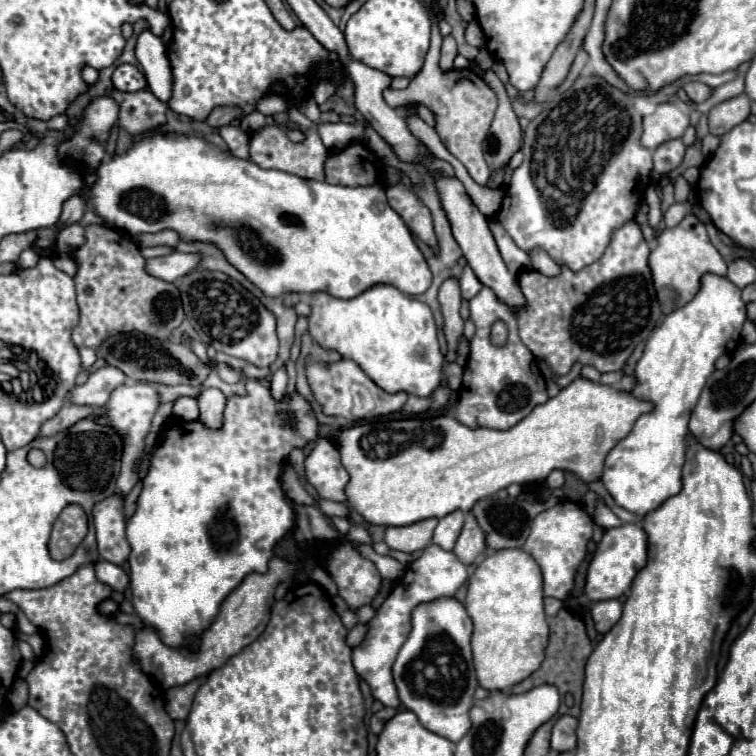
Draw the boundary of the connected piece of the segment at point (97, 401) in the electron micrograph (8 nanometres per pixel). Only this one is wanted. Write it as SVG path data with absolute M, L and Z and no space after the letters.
M99 367L89 375L89 379L83 385L73 387L69 403L73 405L89 405L93 409L103 407L111 395L111 391L119 385L123 385L127 377L115 369L115 367Z

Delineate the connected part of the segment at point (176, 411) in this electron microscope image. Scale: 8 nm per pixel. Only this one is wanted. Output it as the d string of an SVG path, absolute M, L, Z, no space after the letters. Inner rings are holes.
M179 397L173 405L173 415L183 421L197 421L199 419L199 407L197 399L193 397Z

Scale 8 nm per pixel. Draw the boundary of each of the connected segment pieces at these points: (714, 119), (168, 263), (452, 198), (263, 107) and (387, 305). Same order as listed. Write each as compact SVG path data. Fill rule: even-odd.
M741 93L733 99L715 105L709 111L709 133L721 137L727 131L731 131L735 125L743 123L749 117L749 103L751 99L745 93Z
M169 253L169 255L145 261L147 273L151 273L151 277L159 277L161 281L167 281L167 283L173 283L179 277L191 273L193 269L197 269L197 265L199 265L199 257L189 255L189 253Z
M433 177L433 179L435 179L435 187L437 187L437 193L439 193L439 199L441 199L441 207L443 207L445 215L447 215L447 219L451 223L453 237L459 243L469 267L473 269L473 273L477 275L477 279L485 287L493 289L493 293L497 295L499 301L509 305L515 313L521 311L527 305L527 301L525 301L525 297L521 293L517 277L511 277L509 269L505 267L505 263L503 263L503 259L499 255L499 249L495 245L493 233L489 229L487 217L471 203L471 199L469 199L469 195L467 195L467 191L465 191L465 187L463 187L463 183L459 179L455 179L455 177Z
M265 95L257 101L255 109L263 115L277 115L287 109L287 101L285 101L285 97L279 97L279 95Z
M375 285L353 299L337 299L327 293L313 293L309 297L309 305L313 311L307 321L313 339L321 347L335 349L345 359L355 361L383 391L387 393L405 391L415 397L429 397L439 387L443 377L443 355L437 341L437 327L433 321L433 313L425 303L401 293L393 285Z

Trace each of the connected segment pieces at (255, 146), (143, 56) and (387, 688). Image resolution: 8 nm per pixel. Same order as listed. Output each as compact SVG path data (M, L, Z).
M265 125L263 129L251 133L251 137L249 137L249 159L265 169L281 169L281 171L299 175L303 179L323 181L325 179L323 163L325 163L329 151L323 145L323 141L315 129L307 129L307 131L303 131L303 135L305 135L303 141L293 143L277 125Z
M143 31L137 39L135 55L145 69L145 77L153 95L167 103L171 99L171 65L163 41L151 31Z
M429 545L423 553L405 569L399 585L391 591L391 595L383 601L383 605L375 611L375 617L367 623L367 635L359 647L353 649L353 667L361 679L365 679L377 697L387 707L399 707L399 695L391 677L391 667L395 657L403 645L403 641L411 633L411 613L419 603L431 603L441 597L455 597L457 589L467 581L467 567L455 557L453 551L439 549L439 545Z

